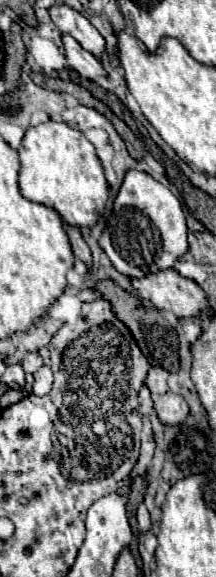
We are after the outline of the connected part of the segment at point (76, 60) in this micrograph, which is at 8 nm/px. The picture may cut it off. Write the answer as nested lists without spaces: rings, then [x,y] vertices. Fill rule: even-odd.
[[[63,34],[61,40],[63,40],[63,48],[65,48],[65,58],[73,70],[77,70],[81,76],[85,76],[89,80],[97,80],[97,78],[107,76],[101,62],[91,52],[83,50],[81,44],[77,40],[73,40],[73,36]]]

